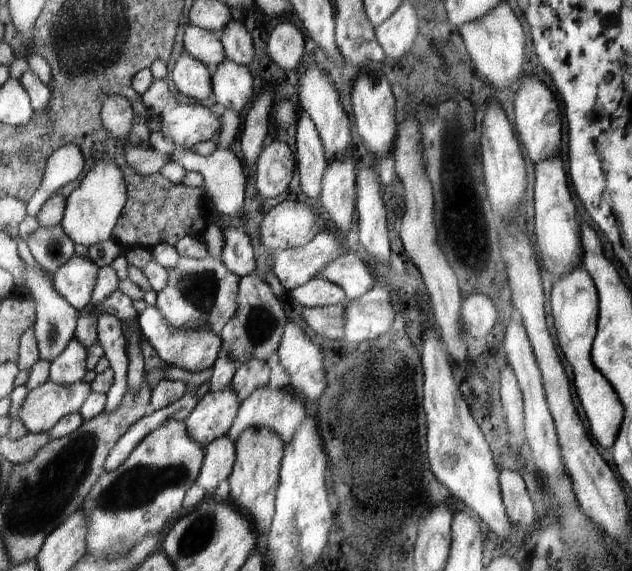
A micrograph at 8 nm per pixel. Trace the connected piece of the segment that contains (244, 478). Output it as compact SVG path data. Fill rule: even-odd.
M251 427L243 430L241 436L234 442L236 446L235 462L228 476L232 502L239 505L247 516L262 530L269 530L273 516L273 502L277 484L281 482L279 464L283 454L281 437L268 427Z

